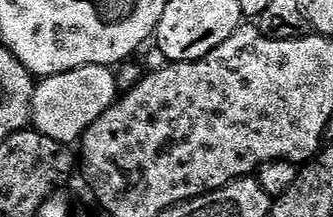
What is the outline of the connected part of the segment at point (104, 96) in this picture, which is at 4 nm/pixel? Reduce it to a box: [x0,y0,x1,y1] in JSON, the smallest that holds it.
[33,65,119,145]

